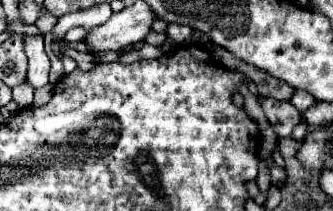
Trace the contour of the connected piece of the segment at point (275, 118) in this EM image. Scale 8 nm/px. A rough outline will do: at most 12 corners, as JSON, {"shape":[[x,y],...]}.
{"shape":[[264,98],[262,108],[278,138],[302,120],[290,102]]}

